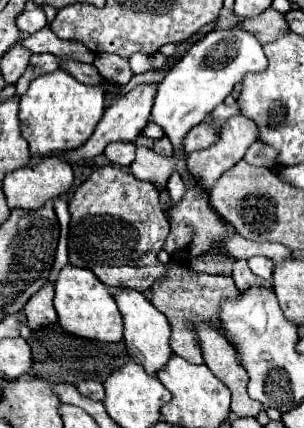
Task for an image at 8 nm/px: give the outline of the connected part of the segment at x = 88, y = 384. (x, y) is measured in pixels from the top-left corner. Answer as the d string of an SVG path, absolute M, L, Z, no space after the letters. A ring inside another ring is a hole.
M87 379L87 381L81 381L81 383L75 383L75 387L77 387L85 397L89 397L89 399L93 399L93 401L103 401L105 391L103 391L103 385L101 385L99 381Z

